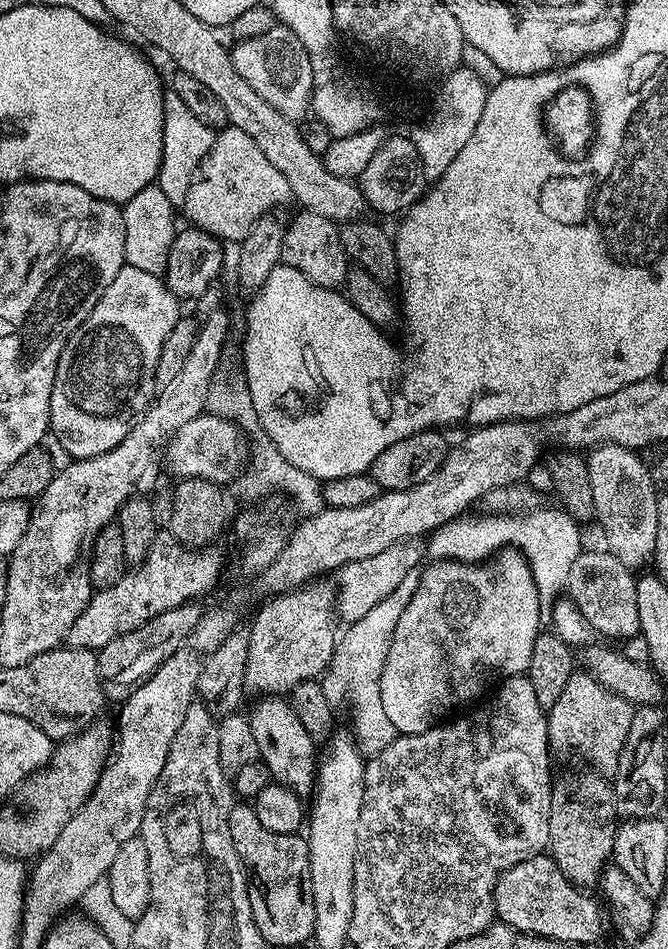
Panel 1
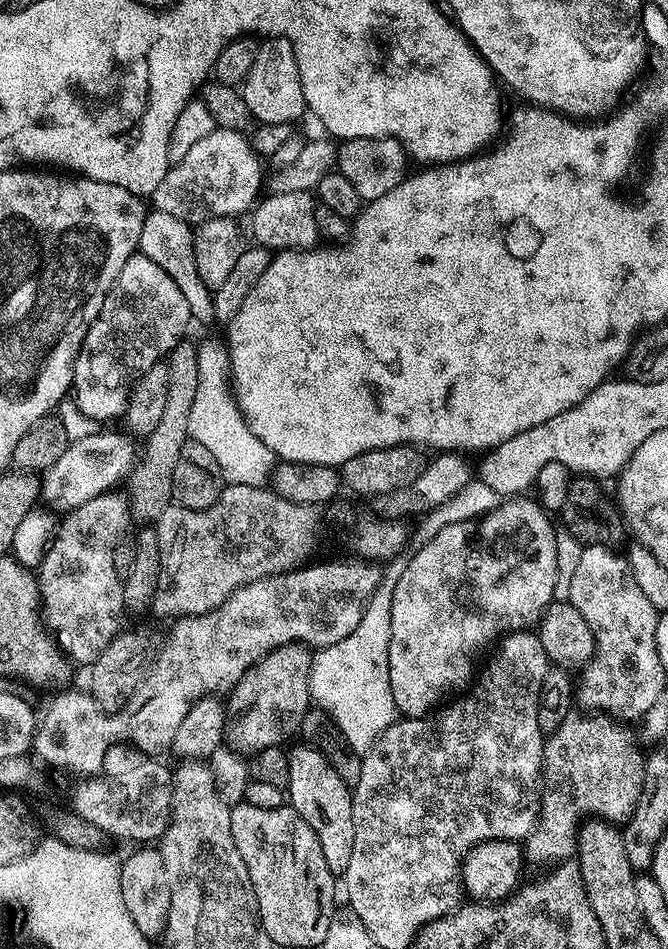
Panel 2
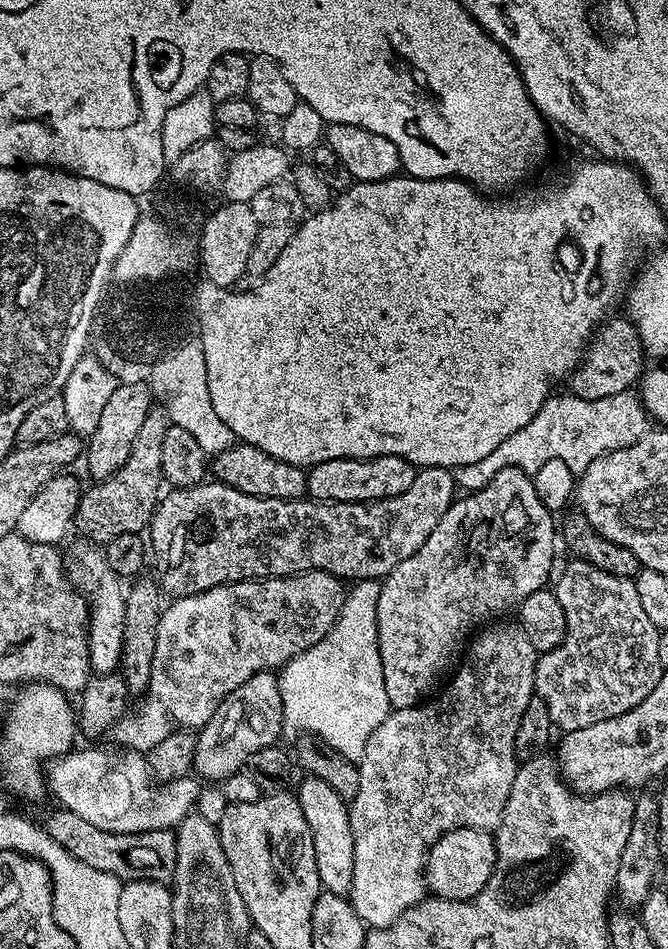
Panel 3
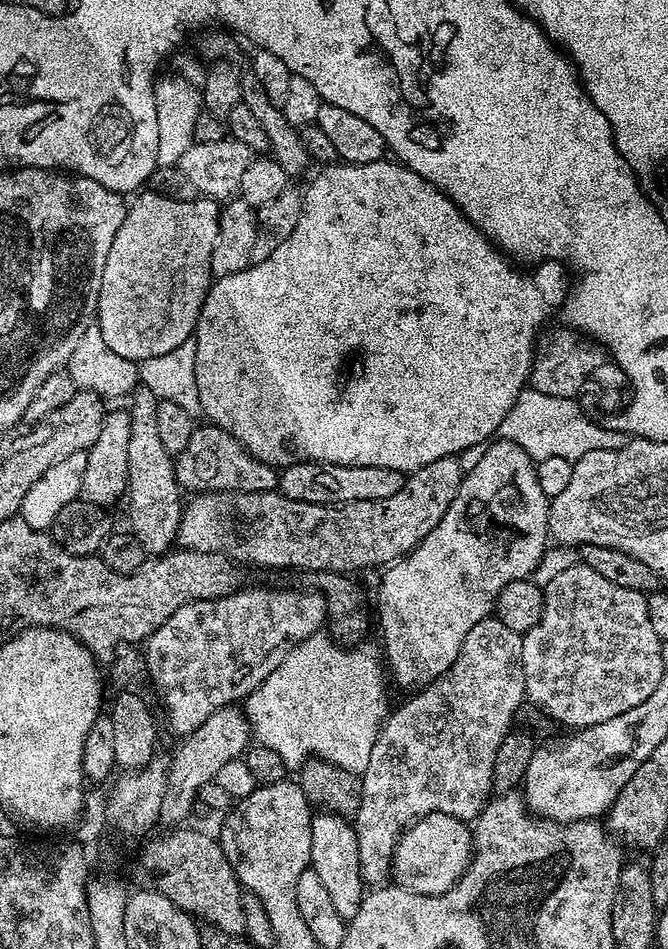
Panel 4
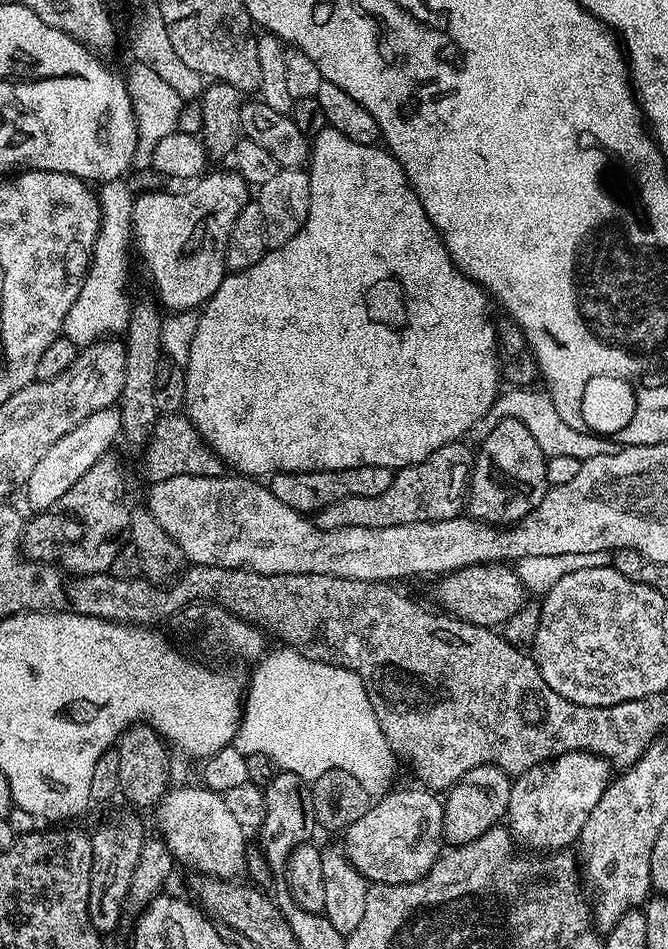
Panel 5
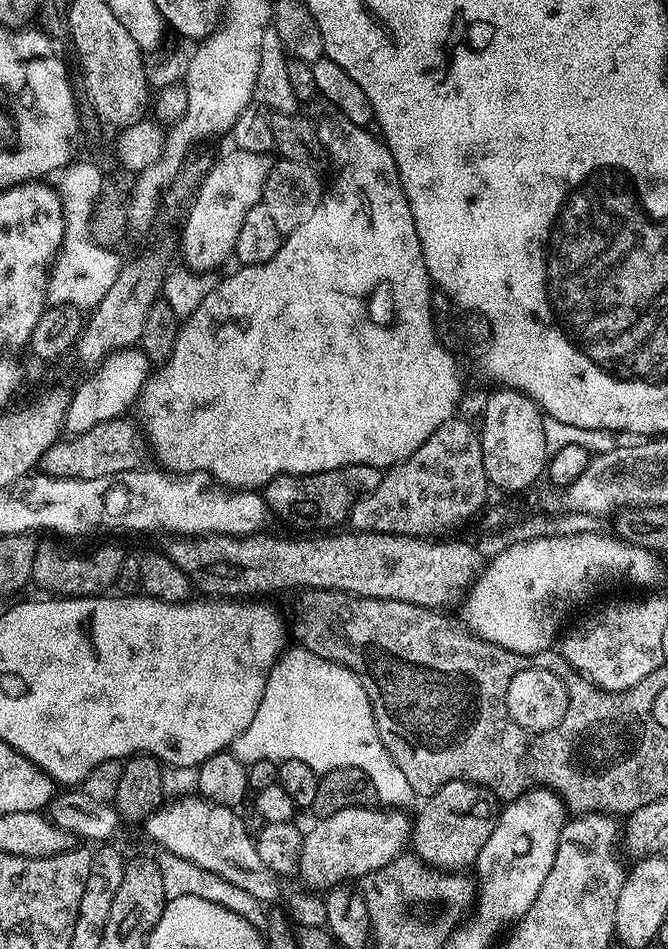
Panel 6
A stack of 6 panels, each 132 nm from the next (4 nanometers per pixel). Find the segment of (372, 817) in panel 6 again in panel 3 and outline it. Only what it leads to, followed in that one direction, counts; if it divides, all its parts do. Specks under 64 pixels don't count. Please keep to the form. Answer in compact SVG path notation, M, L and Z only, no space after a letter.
M455 828L437 838L428 850L428 858L424 862L427 891L442 900L469 900L486 886L495 865L496 841L491 831Z

